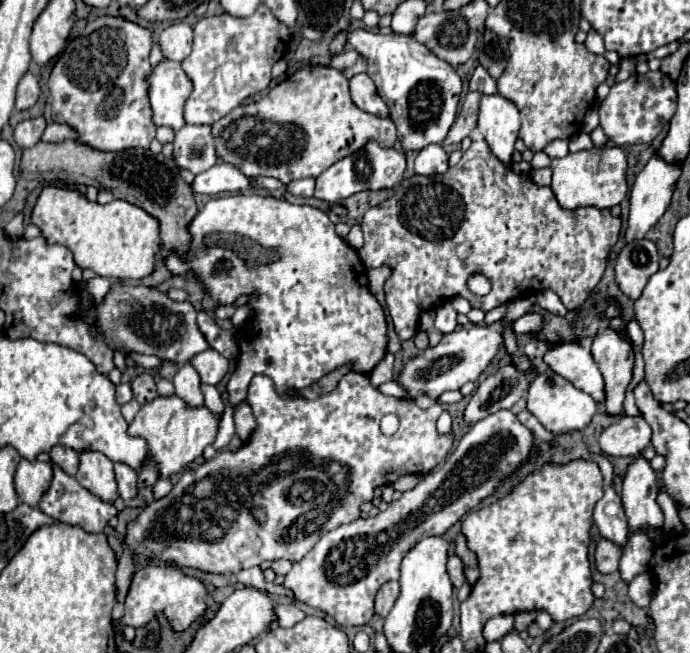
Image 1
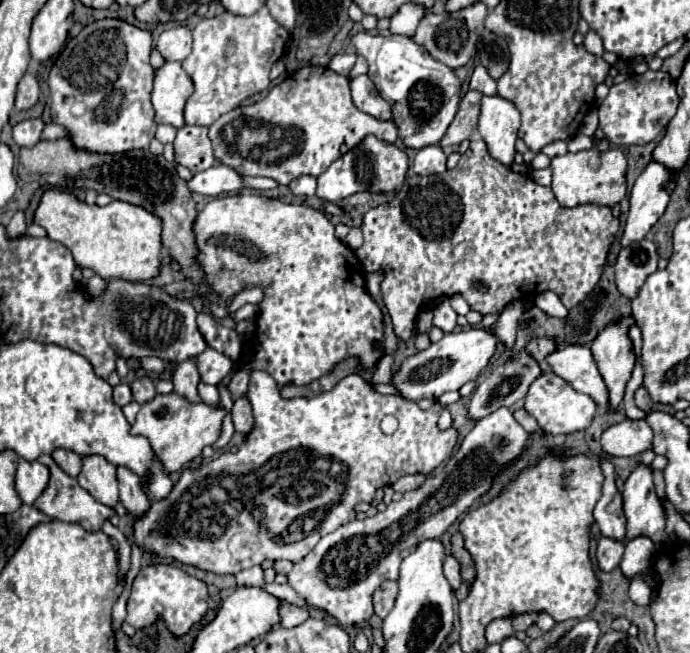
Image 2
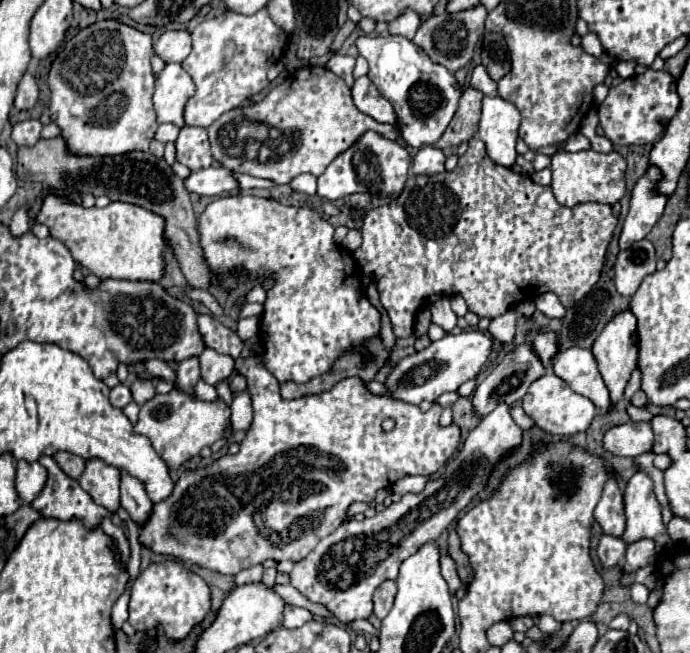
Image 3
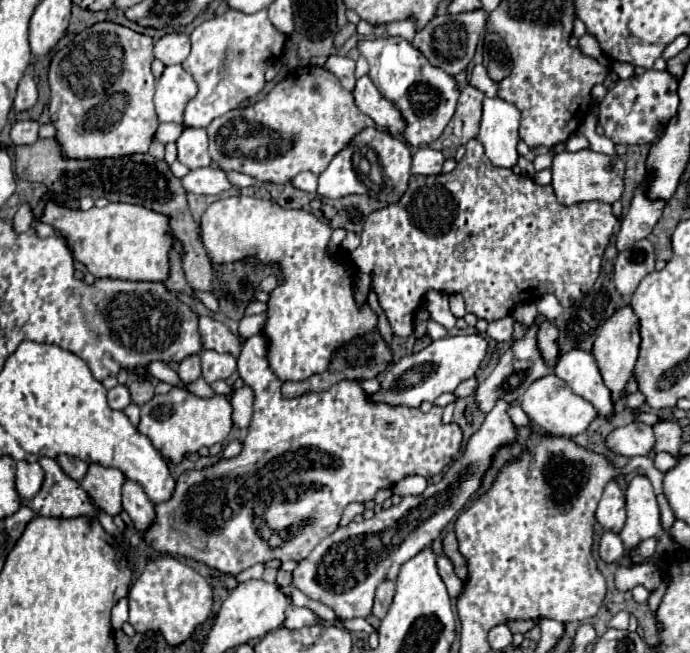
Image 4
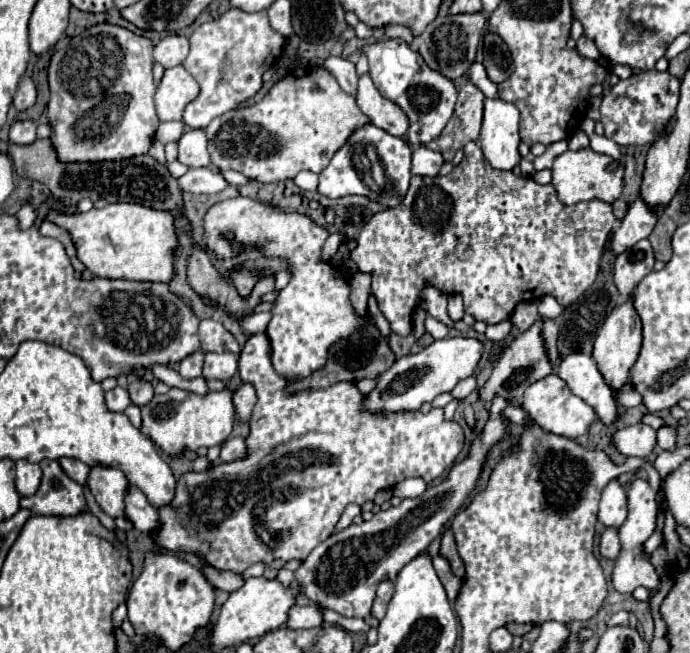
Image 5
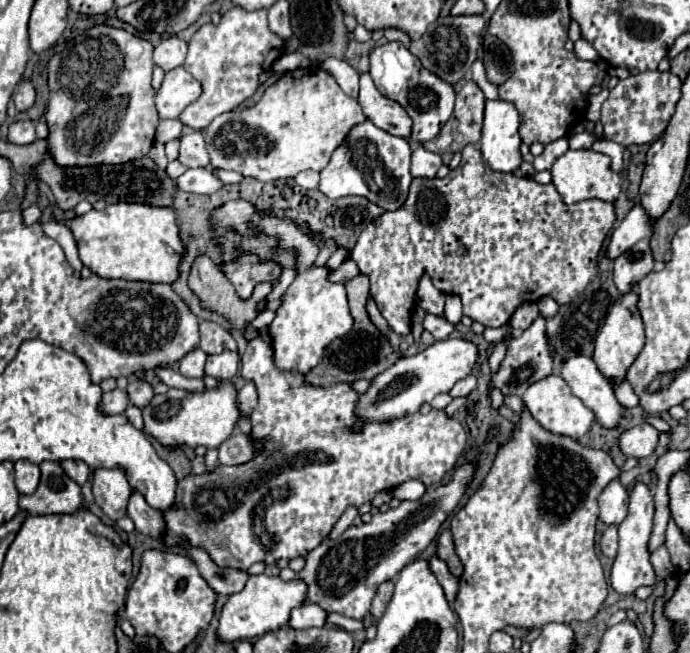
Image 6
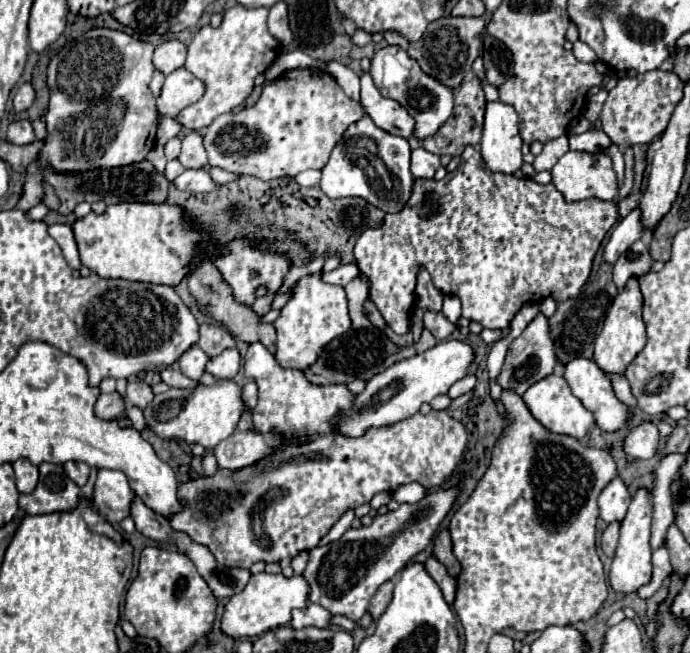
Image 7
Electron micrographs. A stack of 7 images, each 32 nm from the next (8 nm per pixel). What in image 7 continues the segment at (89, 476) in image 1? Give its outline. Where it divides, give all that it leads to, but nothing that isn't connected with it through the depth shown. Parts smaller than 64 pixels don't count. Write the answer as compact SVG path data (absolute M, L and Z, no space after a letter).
M98 470L94 484L94 506L106 516L110 524L118 524L128 516L130 502L134 498L128 478L120 470Z

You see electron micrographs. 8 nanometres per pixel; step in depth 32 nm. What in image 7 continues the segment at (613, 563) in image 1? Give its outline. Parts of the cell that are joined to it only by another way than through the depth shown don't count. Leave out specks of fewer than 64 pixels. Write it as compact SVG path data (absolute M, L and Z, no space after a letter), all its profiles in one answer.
M612 522L612 524L608 524L608 528L604 530L604 534L602 534L602 542L600 542L600 548L602 548L602 552L606 554L606 556L614 556L614 552L616 552L616 546L618 546L618 522Z

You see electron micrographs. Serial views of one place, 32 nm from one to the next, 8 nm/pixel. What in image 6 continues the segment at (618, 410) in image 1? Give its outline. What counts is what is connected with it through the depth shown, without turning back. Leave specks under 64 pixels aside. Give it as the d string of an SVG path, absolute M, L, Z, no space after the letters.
M628 292L622 302L614 304L600 334L596 336L594 342L594 362L598 366L598 370L612 382L612 384L620 384L626 380L626 372L632 366L632 362L636 360L636 356L640 354L642 346L644 346L644 324L640 318L640 312L636 308L636 292Z

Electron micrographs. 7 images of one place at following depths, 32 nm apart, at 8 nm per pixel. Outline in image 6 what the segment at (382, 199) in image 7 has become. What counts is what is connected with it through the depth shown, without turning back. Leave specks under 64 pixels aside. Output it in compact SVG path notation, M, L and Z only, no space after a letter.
M370 120L350 130L344 144L332 154L330 164L320 172L320 192L328 198L364 196L384 210L396 210L408 196L410 174L410 146L404 138L392 136L376 128Z

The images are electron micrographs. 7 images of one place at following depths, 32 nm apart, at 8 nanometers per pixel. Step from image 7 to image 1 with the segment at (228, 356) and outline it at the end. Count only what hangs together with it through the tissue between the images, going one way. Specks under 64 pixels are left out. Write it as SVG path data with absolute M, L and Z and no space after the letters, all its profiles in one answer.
M212 348L196 354L196 356L190 360L190 364L192 364L192 366L196 368L196 372L200 374L202 384L218 384L218 382L226 376L226 372L228 372L228 368L230 368L228 360L226 360L222 354L218 354L216 350L212 350Z

